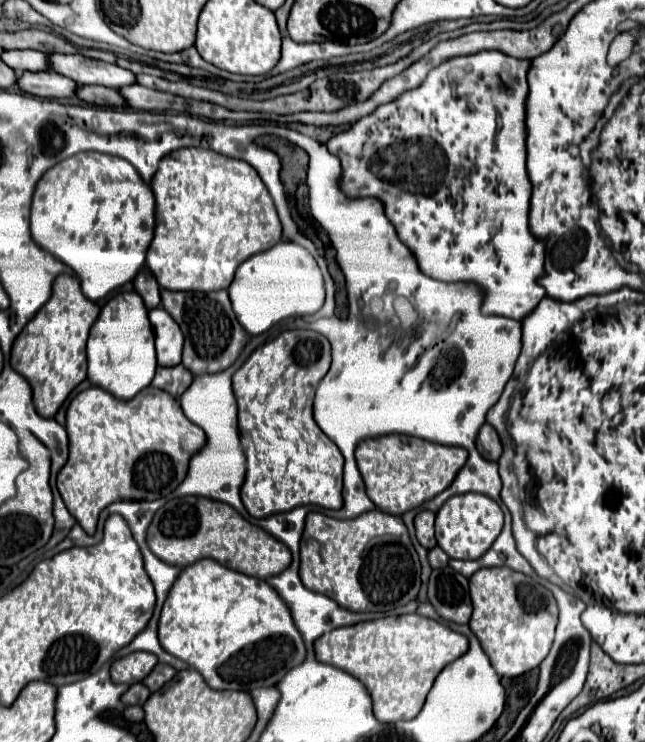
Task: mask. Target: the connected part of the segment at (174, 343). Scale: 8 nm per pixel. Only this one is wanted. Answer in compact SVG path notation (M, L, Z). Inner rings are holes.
M159 306L149 312L149 320L155 330L155 346L157 346L157 362L159 366L175 366L181 362L183 350L183 332L171 316Z

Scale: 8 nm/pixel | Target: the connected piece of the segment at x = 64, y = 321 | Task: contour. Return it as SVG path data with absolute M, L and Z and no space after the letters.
M61 274L55 278L49 302L17 336L11 352L11 366L31 384L35 408L43 418L53 418L71 390L85 380L87 356L85 342L101 308L83 296L79 278Z

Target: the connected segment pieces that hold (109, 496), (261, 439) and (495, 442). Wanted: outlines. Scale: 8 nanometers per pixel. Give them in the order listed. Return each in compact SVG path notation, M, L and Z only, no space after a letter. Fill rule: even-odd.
M153 386L131 400L117 400L103 388L79 392L67 408L69 460L57 476L57 490L81 528L93 536L101 510L119 500L157 500L185 478L189 460L205 444L205 432L187 420L179 402Z
M287 330L279 338L275 338L273 342L267 342L267 344L259 346L247 358L247 362L233 374L233 392L235 392L237 408L239 408L239 414L237 414L239 416L239 438L241 438L243 452L247 456L247 476L245 476L243 486L241 486L241 500L243 500L245 508L247 508L247 512L253 518L267 518L271 514L287 512L287 510L291 510L295 506L301 506L301 504L315 504L315 506L323 506L323 508L329 508L329 510L339 510L343 506L343 496L341 496L341 486L343 486L341 484L343 482L343 454L321 432L321 428L313 420L313 394L315 394L315 388L317 388L319 380L329 372L329 366L331 366L331 344L329 344L329 340L323 334L313 332L313 330Z
M483 424L481 430L479 430L479 436L477 436L477 450L483 458L487 460L499 460L501 456L501 442L499 442L499 436L495 432L495 428L491 424Z

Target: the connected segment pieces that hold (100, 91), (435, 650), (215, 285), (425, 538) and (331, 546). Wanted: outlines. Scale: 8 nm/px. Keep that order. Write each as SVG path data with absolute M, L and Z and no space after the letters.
M81 86L77 90L77 98L95 106L107 106L107 108L127 108L127 102L123 100L119 90L105 88L105 86Z
M387 616L353 626L343 626L323 634L315 642L315 656L323 664L341 668L361 680L371 698L379 722L413 720L425 702L437 674L469 650L469 640L449 626L419 616Z
M183 148L161 160L151 188L157 200L157 226L147 266L165 290L227 290L239 264L281 240L281 222L271 194L255 168L243 160Z
M419 512L415 516L415 530L417 530L417 540L421 542L423 548L431 550L437 546L435 542L435 534L433 534L433 522L435 522L435 512Z
M381 510L353 520L335 520L309 512L301 538L301 582L351 612L383 612L415 600L421 588L421 564L401 516Z

